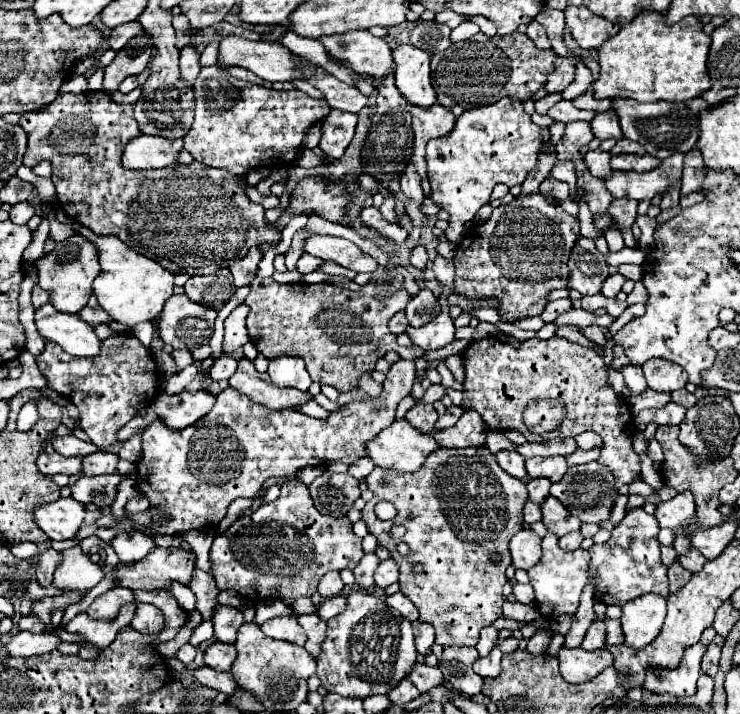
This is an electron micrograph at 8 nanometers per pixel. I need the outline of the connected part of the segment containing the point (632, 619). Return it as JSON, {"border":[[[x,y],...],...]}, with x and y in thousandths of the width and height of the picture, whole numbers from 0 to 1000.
{"border":[[[870,832],[841,849],[841,882],[851,908],[870,908],[878,902],[900,866],[900,840],[889,832]]]}

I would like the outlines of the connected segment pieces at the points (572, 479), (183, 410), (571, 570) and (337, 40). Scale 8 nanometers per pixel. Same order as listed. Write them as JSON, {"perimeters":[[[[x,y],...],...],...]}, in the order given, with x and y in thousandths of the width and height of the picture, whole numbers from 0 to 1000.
{"perimeters":[[[[795,647],[789,653],[773,655],[762,672],[746,678],[746,695],[754,697],[770,714],[770,720],[781,723],[786,731],[811,734],[824,725],[824,711],[835,689],[830,683],[830,667],[824,658],[819,658],[819,653],[808,653],[808,647]]],[[[246,546],[243,552],[235,555],[216,552],[205,563],[205,574],[227,599],[246,602],[270,588],[273,583],[278,583],[289,569],[289,557],[292,557],[289,552],[276,546],[268,549]]],[[[738,748],[732,756],[732,784],[714,798],[716,818],[722,824],[722,843],[732,863],[738,866],[754,866],[759,860],[778,860],[784,846],[784,832],[795,815],[795,787],[797,776],[786,768],[776,773],[765,773],[754,765],[754,751]]],[[[473,42],[468,48],[451,48],[432,53],[441,64],[441,73],[465,87],[476,101],[486,106],[519,109],[527,98],[532,98],[530,70],[519,53],[508,53],[495,42]]]]}

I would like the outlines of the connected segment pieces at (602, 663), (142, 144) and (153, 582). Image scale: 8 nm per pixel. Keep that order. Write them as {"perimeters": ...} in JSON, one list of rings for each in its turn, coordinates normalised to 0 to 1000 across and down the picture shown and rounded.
{"perimeters":[[[[757,908],[754,927],[757,927],[757,944],[765,955],[786,958],[786,955],[797,955],[814,938],[827,933],[830,922],[819,908],[803,913],[795,913],[789,908],[778,908],[778,910]]],[[[186,190],[170,202],[165,216],[165,232],[176,238],[189,235],[222,235],[238,230],[238,218],[247,209],[246,193],[224,196],[216,190]]],[[[208,768],[181,793],[162,793],[159,821],[176,826],[230,826],[232,815],[257,818],[265,776],[246,768]]]]}

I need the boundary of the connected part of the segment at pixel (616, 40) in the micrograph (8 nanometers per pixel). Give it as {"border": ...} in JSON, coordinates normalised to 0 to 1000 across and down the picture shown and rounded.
{"border":[[[868,17],[862,20],[849,36],[843,36],[830,53],[816,59],[808,70],[811,87],[811,109],[800,118],[803,137],[854,137],[862,143],[924,143],[932,137],[946,134],[959,123],[959,106],[954,98],[957,70],[959,70],[959,50],[951,48],[949,31],[941,22],[927,22],[916,34],[903,36],[892,17]]]}

